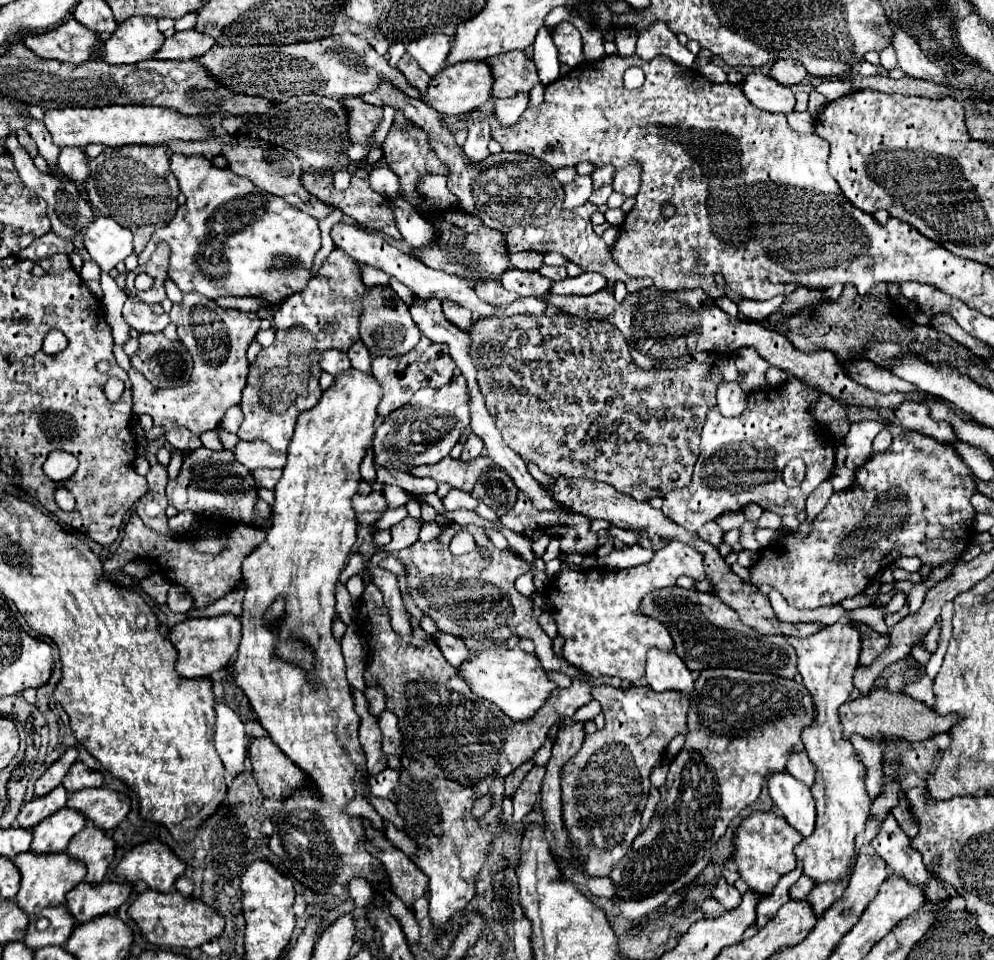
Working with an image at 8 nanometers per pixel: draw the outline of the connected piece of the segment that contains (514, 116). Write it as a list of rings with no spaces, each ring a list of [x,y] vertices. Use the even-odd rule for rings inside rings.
[[[516,93],[514,97],[498,99],[494,113],[496,113],[496,117],[500,117],[500,121],[504,121],[504,125],[510,125],[510,123],[518,121],[518,117],[526,111],[528,103],[530,103],[528,93]]]

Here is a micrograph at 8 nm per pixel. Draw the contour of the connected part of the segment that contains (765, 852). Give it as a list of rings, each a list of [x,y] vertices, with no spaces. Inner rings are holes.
[[[754,811],[742,823],[738,825],[734,839],[732,839],[732,859],[738,865],[740,877],[746,881],[746,885],[752,891],[758,893],[770,893],[776,887],[776,881],[790,873],[796,867],[796,857],[794,857],[794,847],[802,841],[804,837],[788,825],[788,821],[774,813],[774,811]]]

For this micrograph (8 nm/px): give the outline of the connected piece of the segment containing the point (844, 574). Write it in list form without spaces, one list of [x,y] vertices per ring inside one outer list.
[[[922,433],[900,435],[892,439],[888,449],[872,453],[866,465],[870,465],[870,469],[862,467],[858,471],[854,489],[830,497],[806,541],[786,533],[762,551],[756,567],[752,567],[752,585],[774,587],[796,609],[816,609],[822,605],[836,605],[846,597],[862,593],[876,579],[880,569],[888,567],[896,557],[916,555],[922,563],[936,567],[958,559],[968,549],[976,517],[970,499],[978,489],[972,469],[950,443],[940,443]]]

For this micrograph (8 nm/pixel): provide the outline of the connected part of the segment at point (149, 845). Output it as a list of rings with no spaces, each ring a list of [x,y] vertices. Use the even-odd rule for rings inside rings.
[[[146,841],[124,853],[114,873],[128,883],[144,881],[150,889],[168,893],[186,865],[160,841]]]

